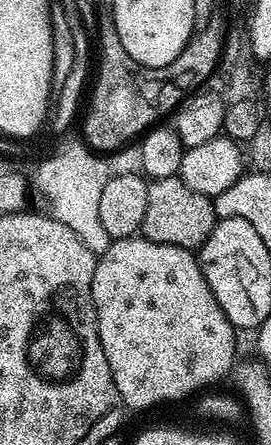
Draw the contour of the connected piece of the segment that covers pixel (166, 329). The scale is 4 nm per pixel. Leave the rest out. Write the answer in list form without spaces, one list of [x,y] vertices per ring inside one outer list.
[[[142,237],[112,239],[96,258],[91,292],[105,361],[109,361],[109,373],[113,377],[113,385],[117,385],[117,393],[121,393],[124,408],[143,411],[158,403],[190,400],[214,388],[211,386],[221,382],[227,374],[227,378],[232,374],[237,363],[237,331],[225,317],[213,289],[205,281],[194,250],[161,245]]]

